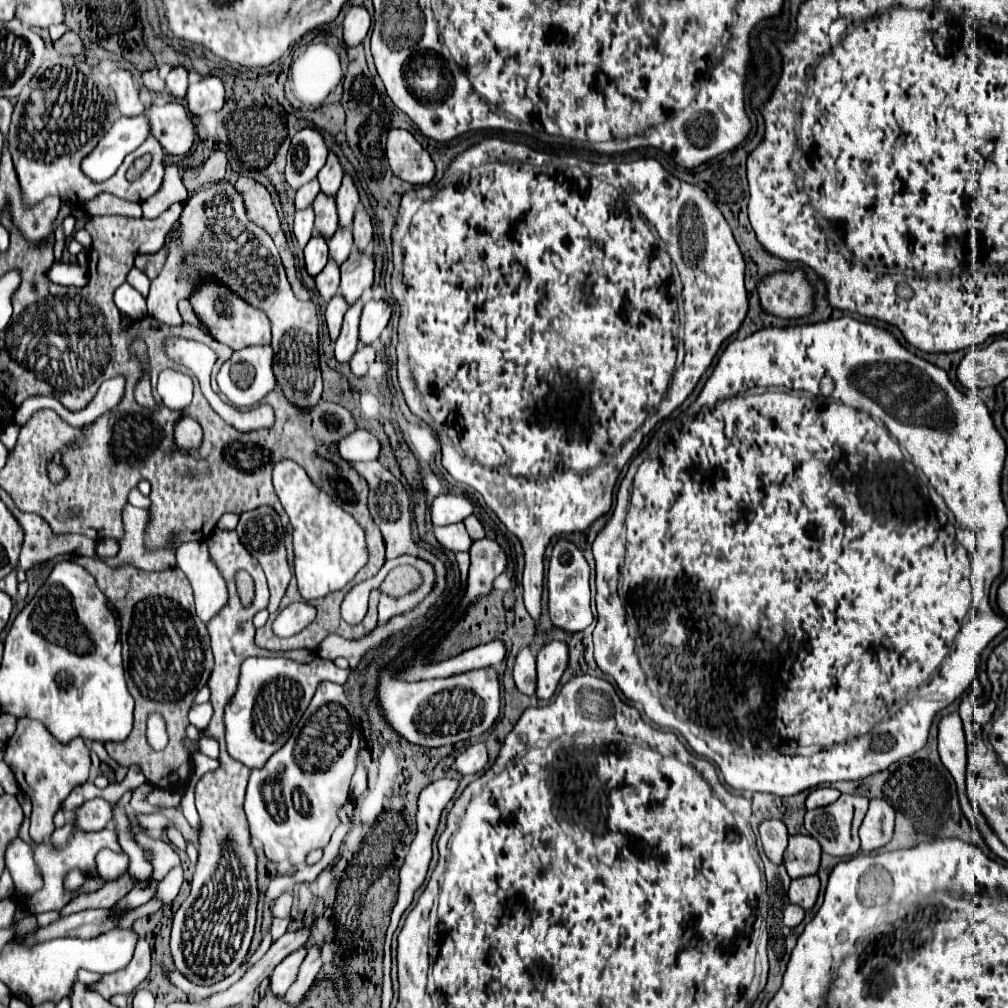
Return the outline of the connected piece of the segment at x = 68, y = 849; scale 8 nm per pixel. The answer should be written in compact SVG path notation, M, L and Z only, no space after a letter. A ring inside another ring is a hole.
M107 828L97 830L97 832L81 832L81 830L75 830L73 836L69 838L69 842L67 842L65 846L61 846L61 848L53 846L53 844L47 842L47 840L41 842L41 844L35 848L35 860L37 860L39 868L41 868L41 872L43 872L45 884L43 884L43 888L31 896L31 900L27 900L29 912L38 915L43 912L61 910L65 904L69 904L69 902L71 902L73 898L77 898L79 894L99 890L99 888L105 884L105 880L99 878L99 874L97 874L95 856L97 856L97 852L103 850L103 848L111 848L113 852L123 852L121 846L119 846L119 842L117 842L117 832L111 832L111 830L107 830ZM75 868L85 876L85 882L83 882L83 886L81 886L79 890L69 892L69 890L65 890L65 876L67 876L71 870L75 870Z

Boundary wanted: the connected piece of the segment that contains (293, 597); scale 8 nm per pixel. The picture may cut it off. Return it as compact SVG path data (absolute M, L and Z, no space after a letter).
M292 576L289 586L287 586L287 592L285 592L285 596L283 596L283 600L281 600L278 612L283 610L283 608L287 607L289 604L294 602L299 602L303 600L297 586L297 580L295 576Z

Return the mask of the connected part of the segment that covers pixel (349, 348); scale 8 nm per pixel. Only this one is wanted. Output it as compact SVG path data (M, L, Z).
M359 300L359 304L353 304L343 320L343 328L341 328L341 336L337 338L335 346L333 346L333 354L335 360L339 364L345 364L351 360L351 356L357 350L357 342L359 342L359 312L363 308L363 302Z

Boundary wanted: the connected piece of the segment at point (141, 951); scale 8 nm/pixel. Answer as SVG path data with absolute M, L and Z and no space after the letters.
M139 938L129 966L113 972L113 974L107 974L107 976L103 974L99 982L89 984L89 990L99 992L105 1000L109 1000L115 994L127 996L147 978L149 970L151 970L151 946L143 938Z

